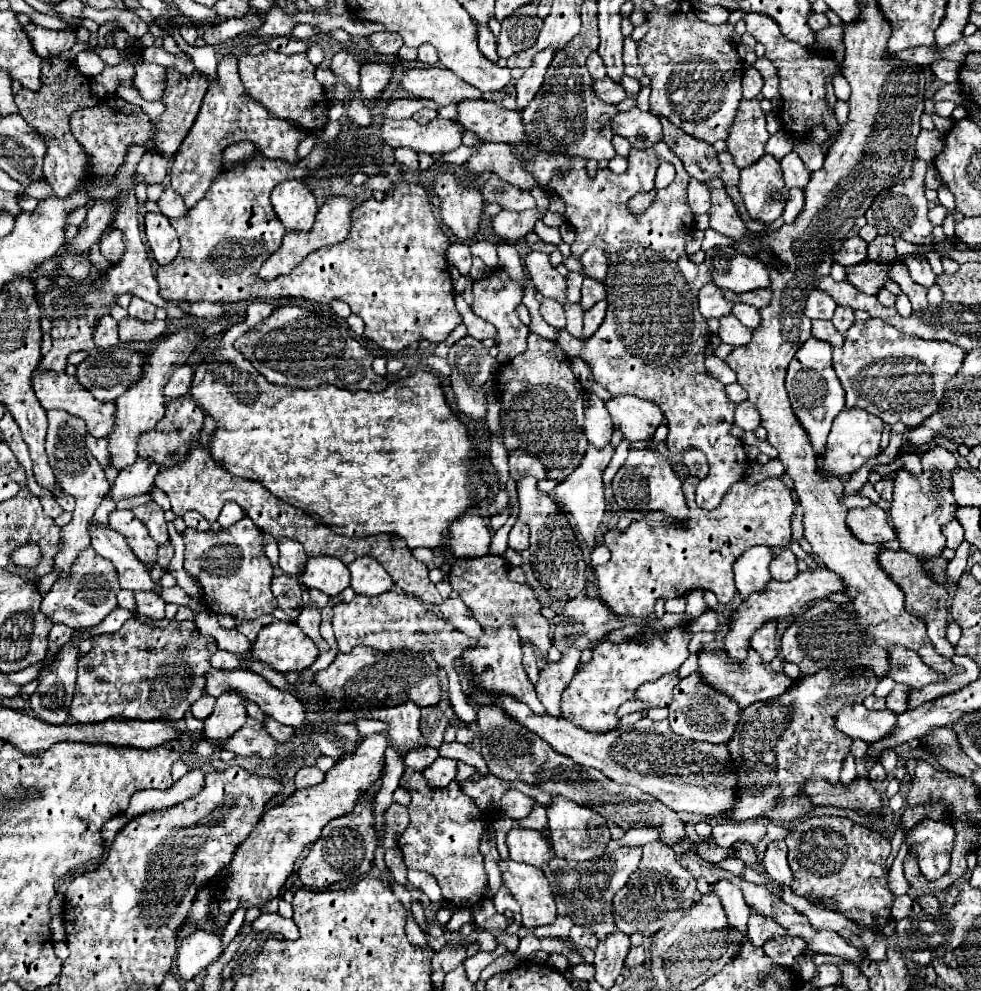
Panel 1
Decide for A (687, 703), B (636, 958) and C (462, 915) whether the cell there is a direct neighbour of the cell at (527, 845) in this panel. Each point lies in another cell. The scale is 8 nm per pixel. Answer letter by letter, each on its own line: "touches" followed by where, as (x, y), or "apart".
A: apart
B: apart
C: apart

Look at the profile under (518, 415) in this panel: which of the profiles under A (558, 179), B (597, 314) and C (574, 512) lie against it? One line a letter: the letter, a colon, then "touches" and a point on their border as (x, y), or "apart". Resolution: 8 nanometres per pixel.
A: touches (561, 349)
B: apart
C: touches (578, 464)

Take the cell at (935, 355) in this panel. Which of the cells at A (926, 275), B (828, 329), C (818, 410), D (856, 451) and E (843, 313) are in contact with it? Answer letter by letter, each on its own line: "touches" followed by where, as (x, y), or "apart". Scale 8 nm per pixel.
A: apart
B: touches (842, 344)
C: touches (838, 378)
D: touches (867, 412)
E: touches (849, 328)

